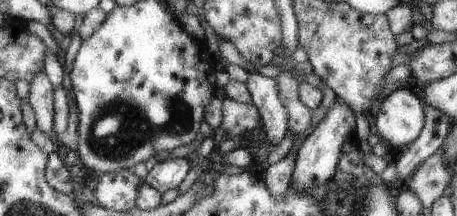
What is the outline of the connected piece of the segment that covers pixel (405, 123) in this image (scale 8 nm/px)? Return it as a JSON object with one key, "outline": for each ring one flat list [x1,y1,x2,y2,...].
{"outline":[[395,88,381,101,373,125,379,139,401,149,422,133,423,105,409,89]]}

